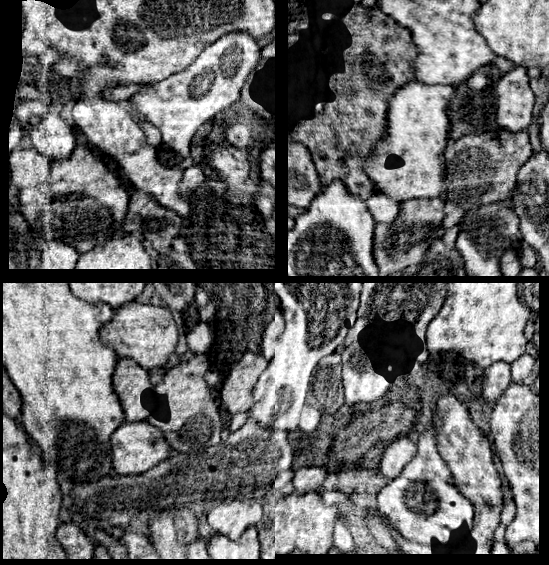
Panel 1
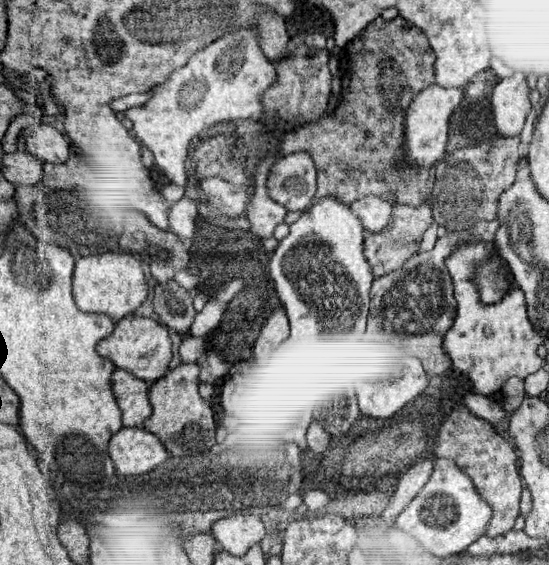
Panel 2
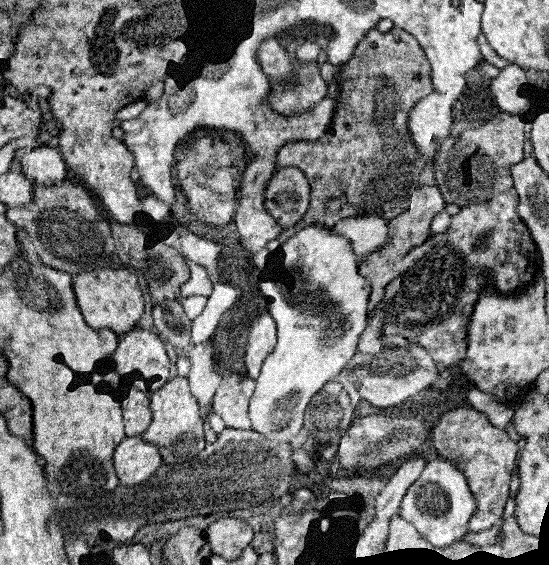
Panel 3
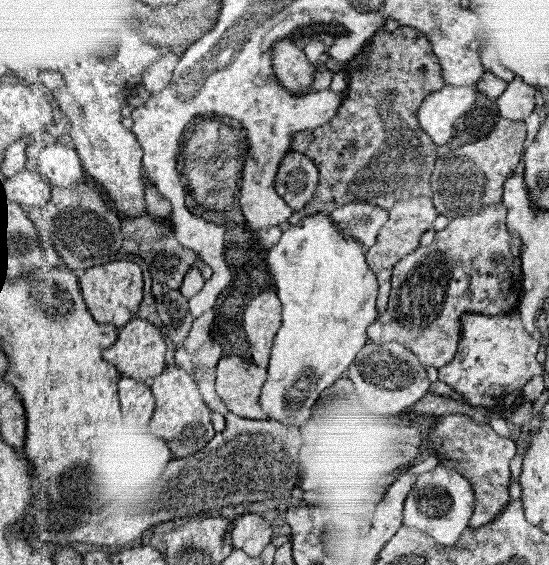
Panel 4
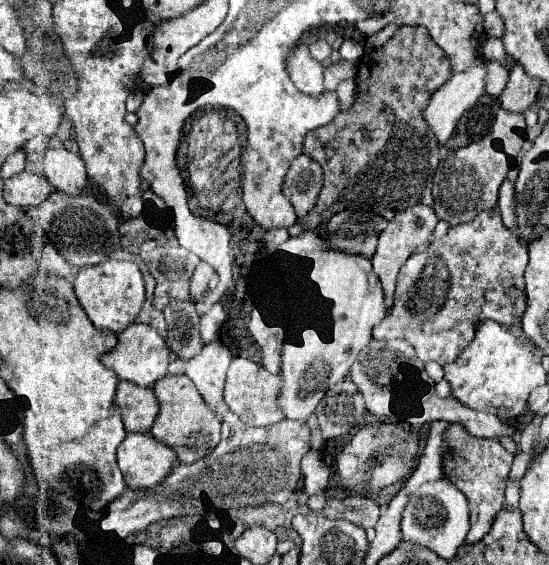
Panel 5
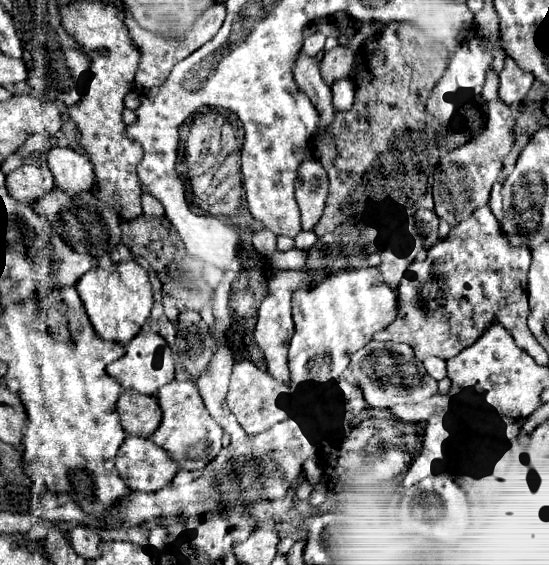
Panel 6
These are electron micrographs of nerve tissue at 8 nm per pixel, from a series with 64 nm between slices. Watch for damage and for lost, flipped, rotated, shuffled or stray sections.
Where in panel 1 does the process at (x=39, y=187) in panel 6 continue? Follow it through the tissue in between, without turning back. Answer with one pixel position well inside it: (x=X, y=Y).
(x=28, y=168)

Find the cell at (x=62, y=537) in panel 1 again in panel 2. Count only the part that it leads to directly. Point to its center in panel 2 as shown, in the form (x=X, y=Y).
(x=72, y=534)

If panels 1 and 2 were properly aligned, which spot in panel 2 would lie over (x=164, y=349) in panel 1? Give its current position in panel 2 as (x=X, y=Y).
(x=155, y=357)

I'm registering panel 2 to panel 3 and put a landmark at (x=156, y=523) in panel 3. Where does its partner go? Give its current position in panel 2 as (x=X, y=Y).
(x=166, y=516)

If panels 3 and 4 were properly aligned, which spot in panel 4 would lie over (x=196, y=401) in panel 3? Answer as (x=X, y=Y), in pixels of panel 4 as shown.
(x=197, y=386)

